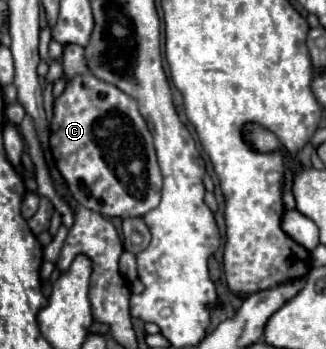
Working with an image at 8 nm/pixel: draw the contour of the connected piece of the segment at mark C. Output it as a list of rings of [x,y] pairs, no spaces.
[[[92,73],[76,75],[66,85],[64,93],[54,101],[52,115],[52,157],[66,179],[72,197],[86,209],[92,209],[104,217],[144,217],[160,203],[162,173],[156,163],[156,151],[152,145],[152,135],[146,127],[144,117],[138,111],[136,99],[128,97],[116,85],[108,85]]]

